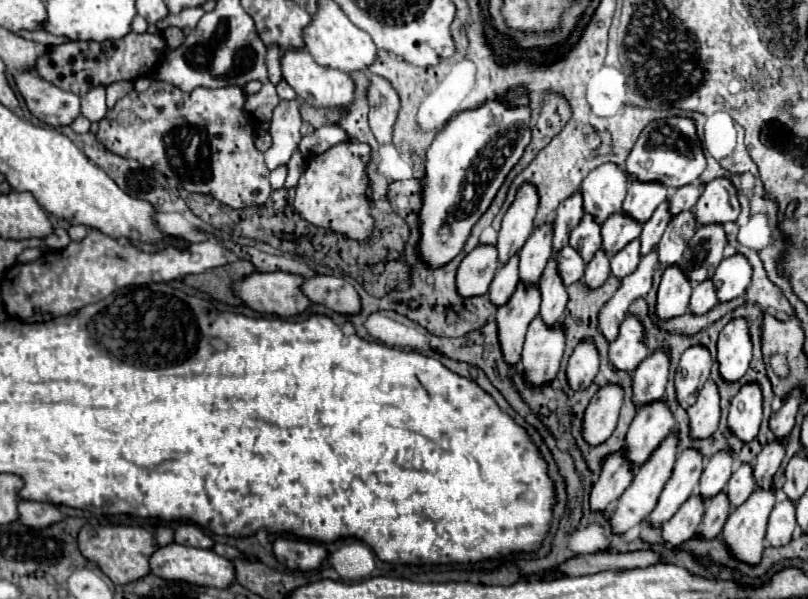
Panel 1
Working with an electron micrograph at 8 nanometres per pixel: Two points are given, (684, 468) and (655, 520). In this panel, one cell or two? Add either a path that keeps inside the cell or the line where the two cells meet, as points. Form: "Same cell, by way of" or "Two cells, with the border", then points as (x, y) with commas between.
Same cell, by way of (671, 493)

